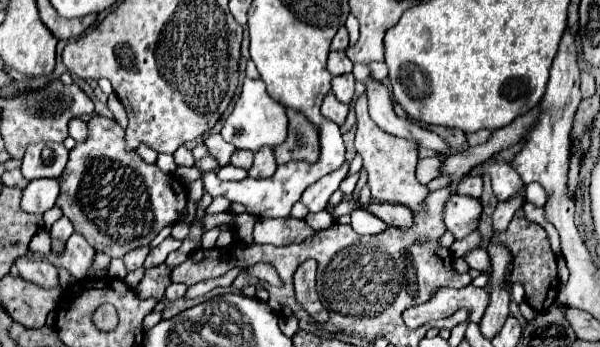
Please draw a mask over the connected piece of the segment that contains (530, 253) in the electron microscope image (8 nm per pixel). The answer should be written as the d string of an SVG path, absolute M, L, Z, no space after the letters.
M520 209L514 215L514 219L510 221L510 227L504 233L498 233L492 237L492 243L504 243L510 247L510 251L514 253L514 269L510 275L510 283L520 281L526 287L526 303L530 303L530 307L536 313L546 311L556 301L556 293L558 293L556 255L550 249L550 241L548 241L546 231L538 223L528 221L524 217L524 211Z

